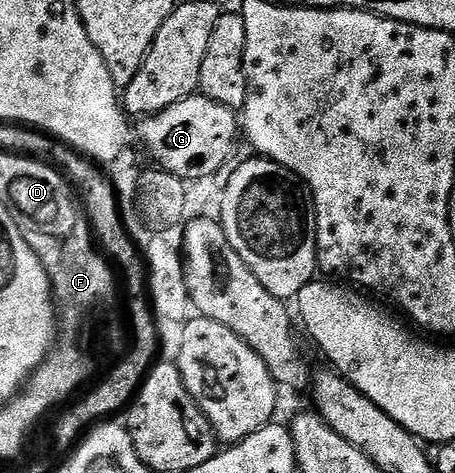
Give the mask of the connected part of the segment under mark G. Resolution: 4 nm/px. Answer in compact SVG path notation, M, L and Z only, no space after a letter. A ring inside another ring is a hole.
M200 93L189 95L176 105L168 105L155 115L145 116L137 124L136 135L146 142L150 155L157 166L182 180L196 177L212 177L240 139L240 119L224 105L204 97Z

